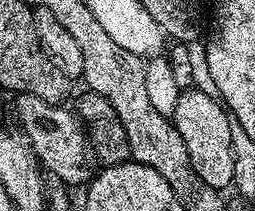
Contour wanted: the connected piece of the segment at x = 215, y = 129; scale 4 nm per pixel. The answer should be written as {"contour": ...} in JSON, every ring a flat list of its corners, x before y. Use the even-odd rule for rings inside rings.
{"contour":[[183,88,176,100,176,109,172,123,188,149,188,159,192,159,192,167,208,187,219,191,228,190,234,184,232,175,232,118,224,108,221,100,213,92,205,93,202,89]]}

